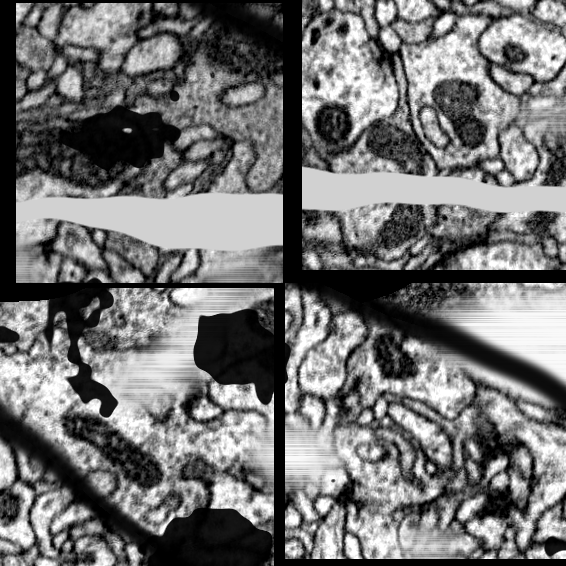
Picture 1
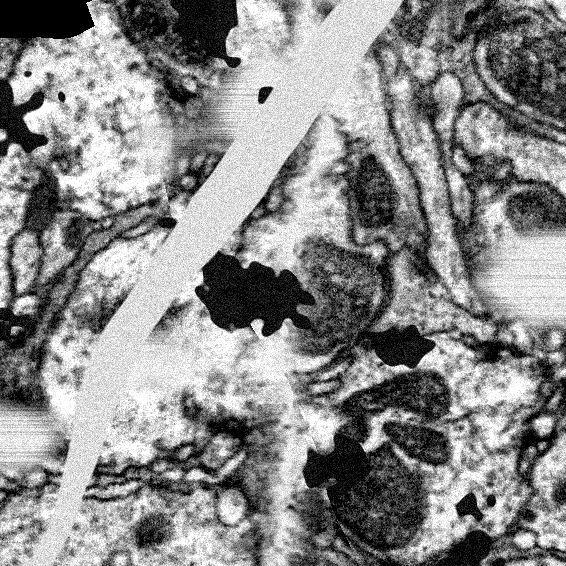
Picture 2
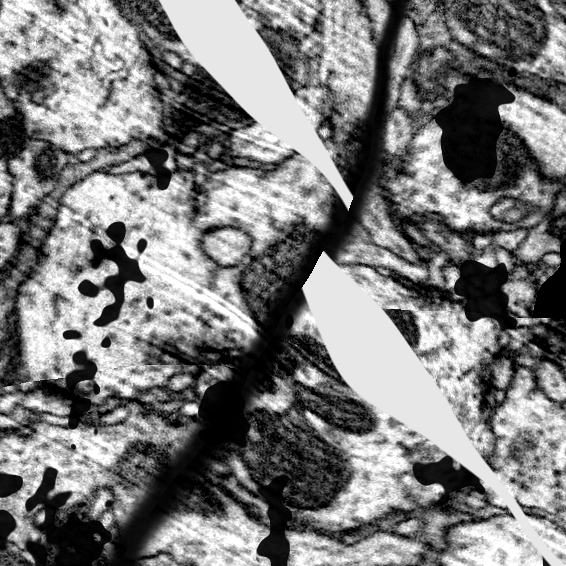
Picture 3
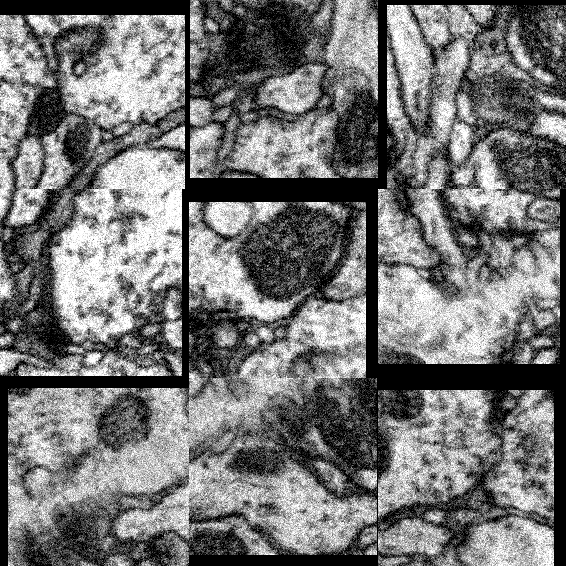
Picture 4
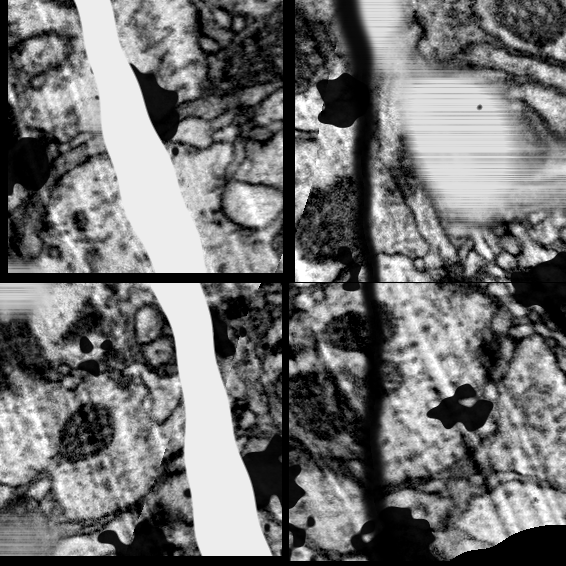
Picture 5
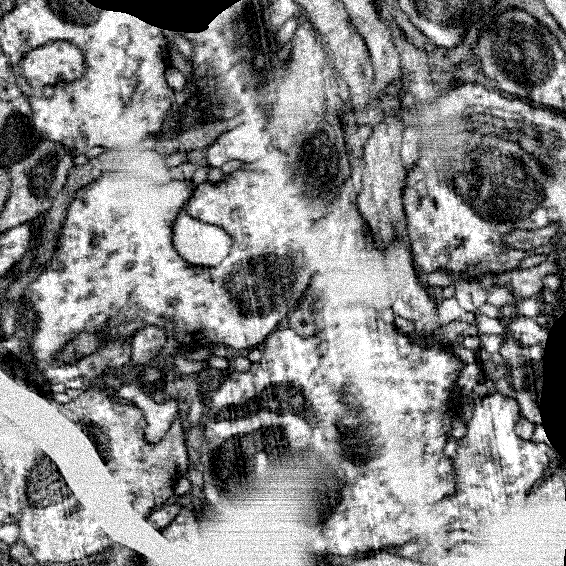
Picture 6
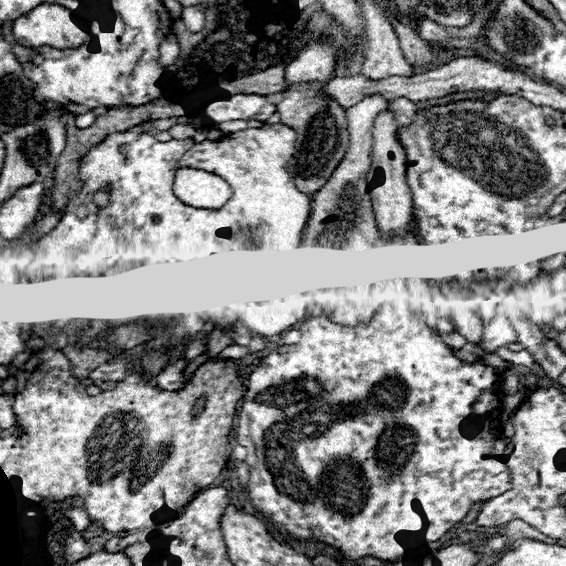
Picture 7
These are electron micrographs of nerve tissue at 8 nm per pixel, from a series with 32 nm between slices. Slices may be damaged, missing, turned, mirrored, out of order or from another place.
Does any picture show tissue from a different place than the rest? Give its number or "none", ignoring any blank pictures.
1

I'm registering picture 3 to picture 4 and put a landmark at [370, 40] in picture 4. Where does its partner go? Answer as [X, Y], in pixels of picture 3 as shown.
[363, 63]

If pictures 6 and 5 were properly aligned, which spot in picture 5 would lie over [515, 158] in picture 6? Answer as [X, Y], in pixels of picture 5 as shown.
[524, 114]

